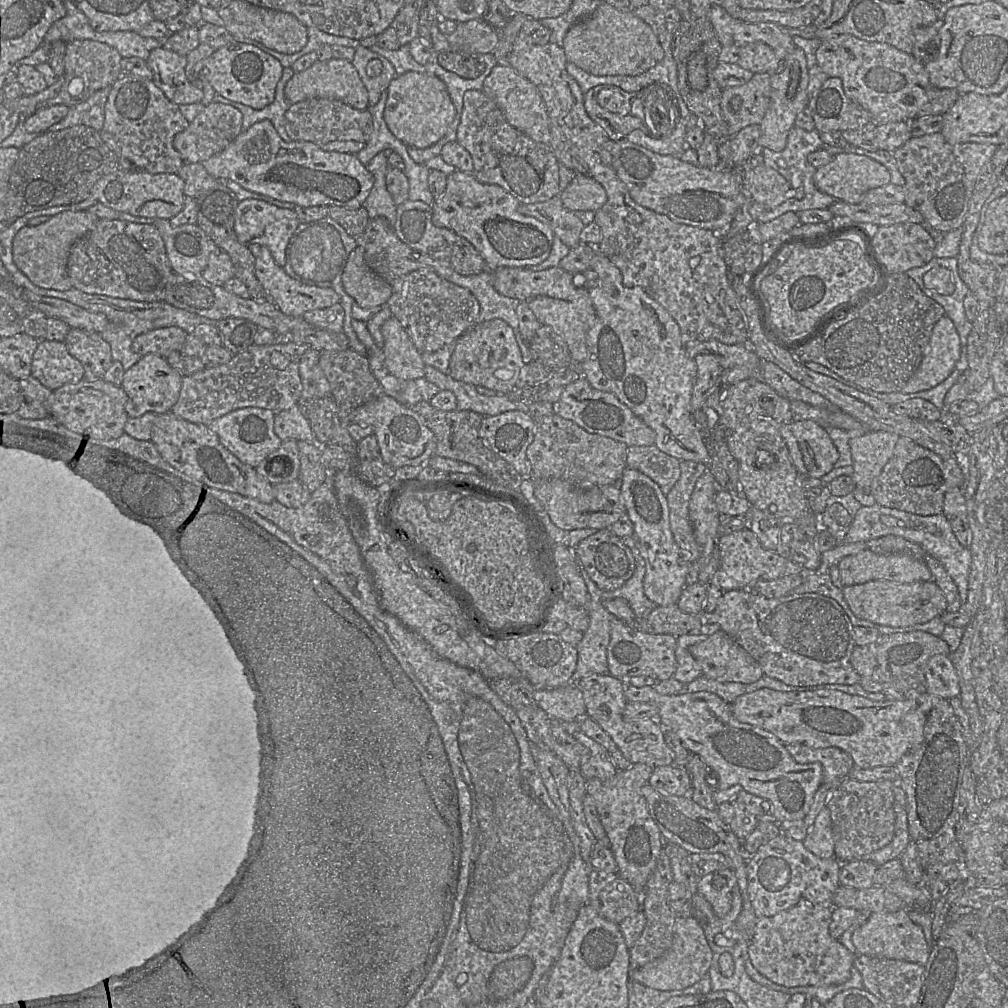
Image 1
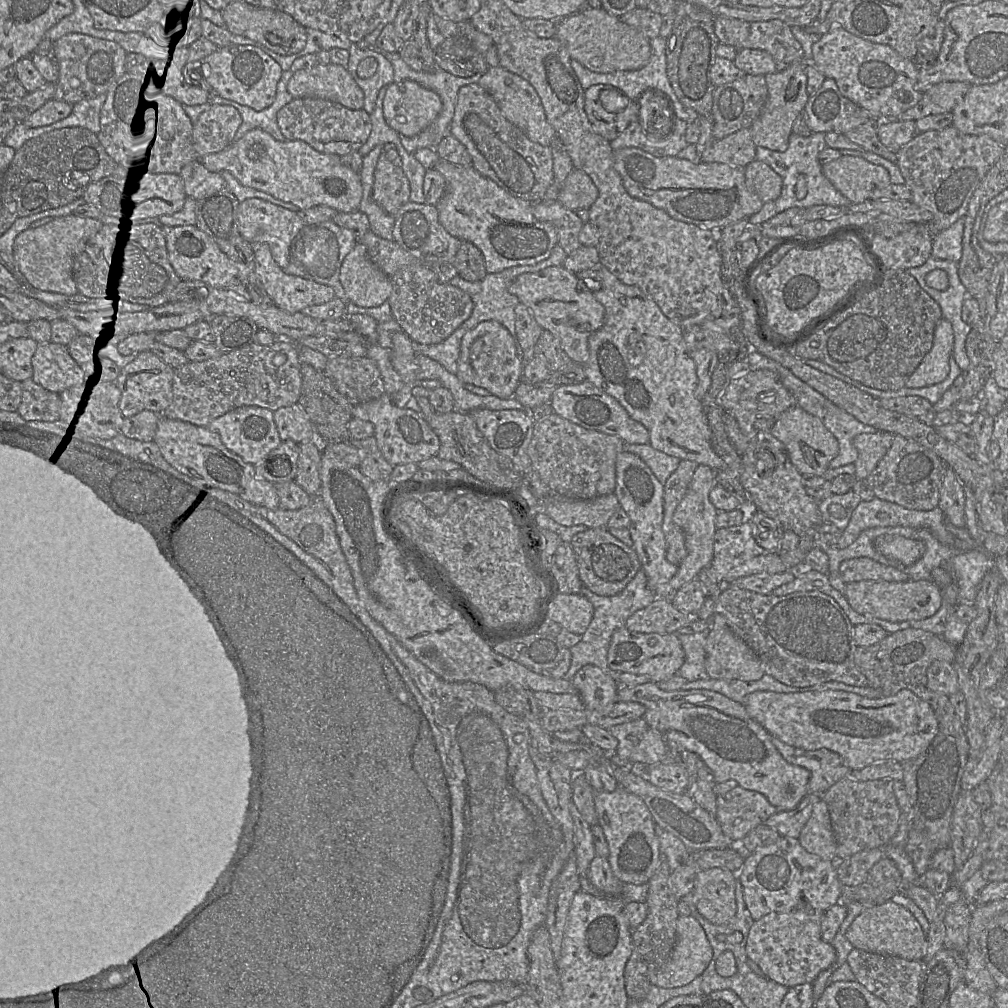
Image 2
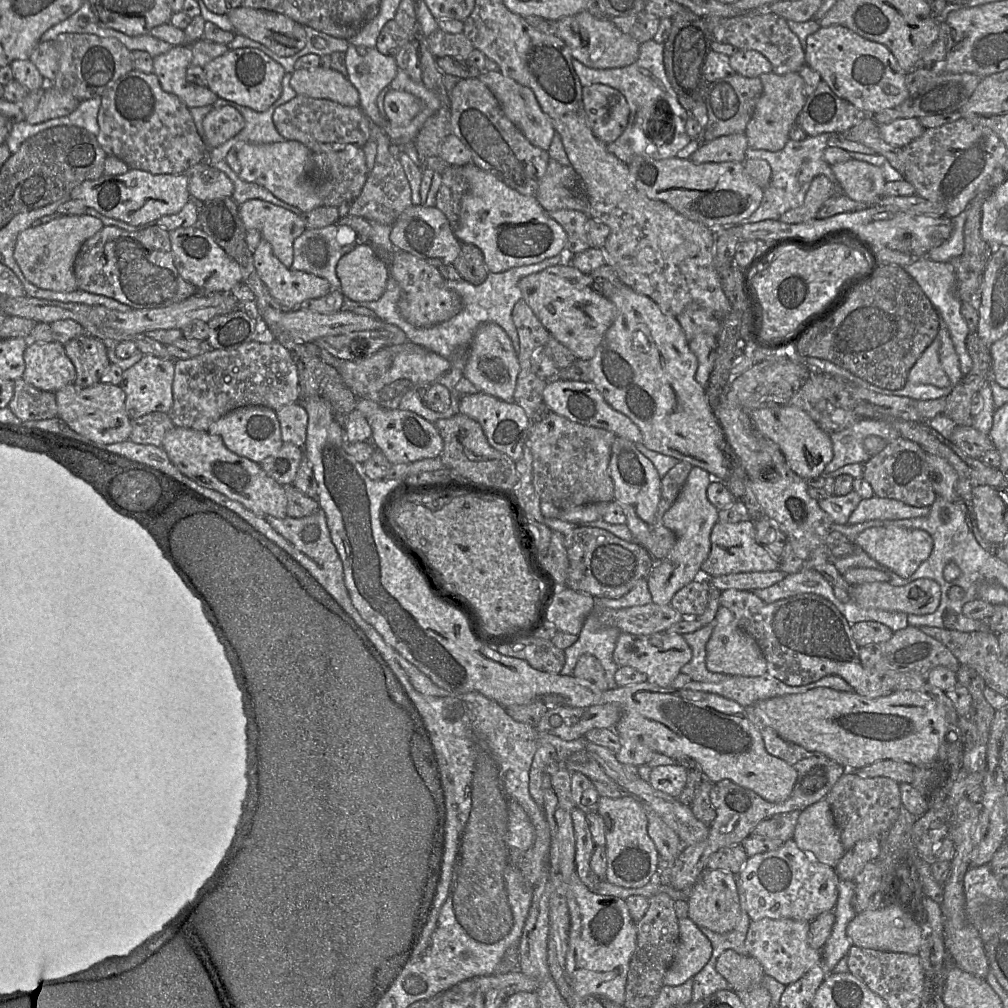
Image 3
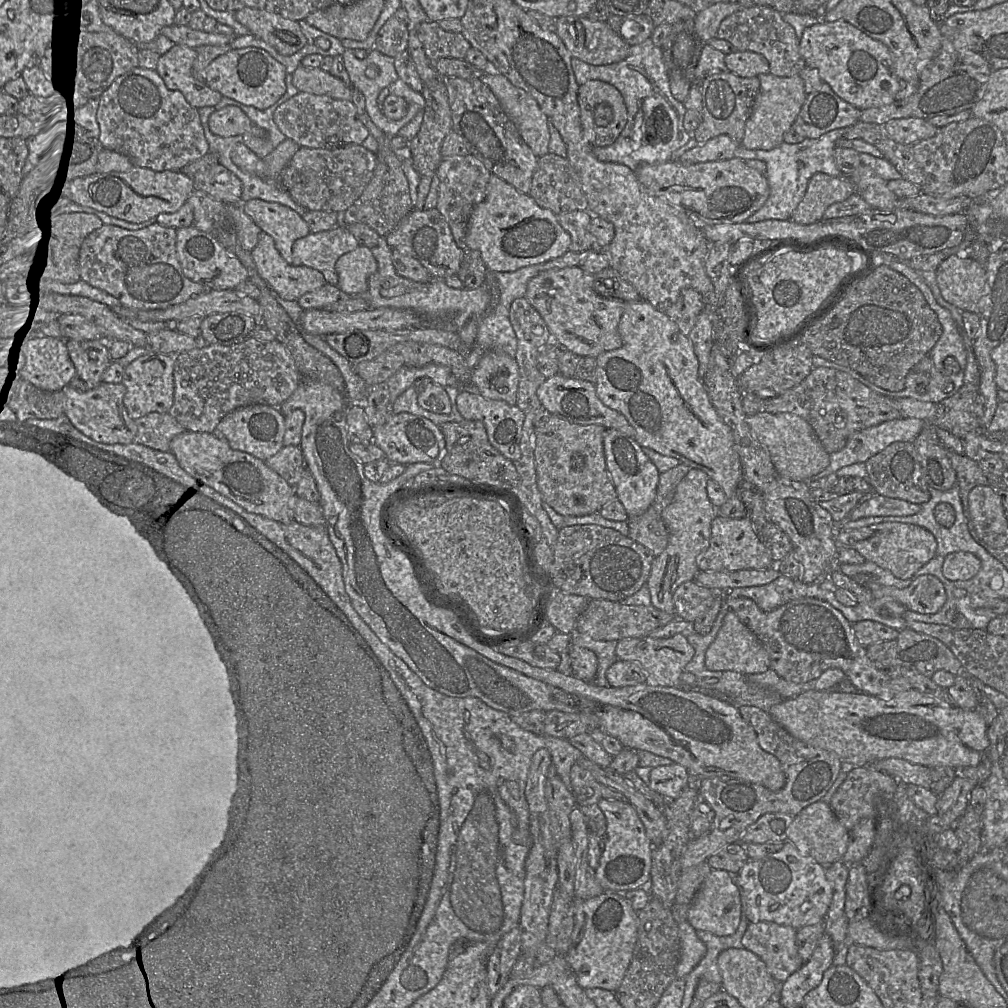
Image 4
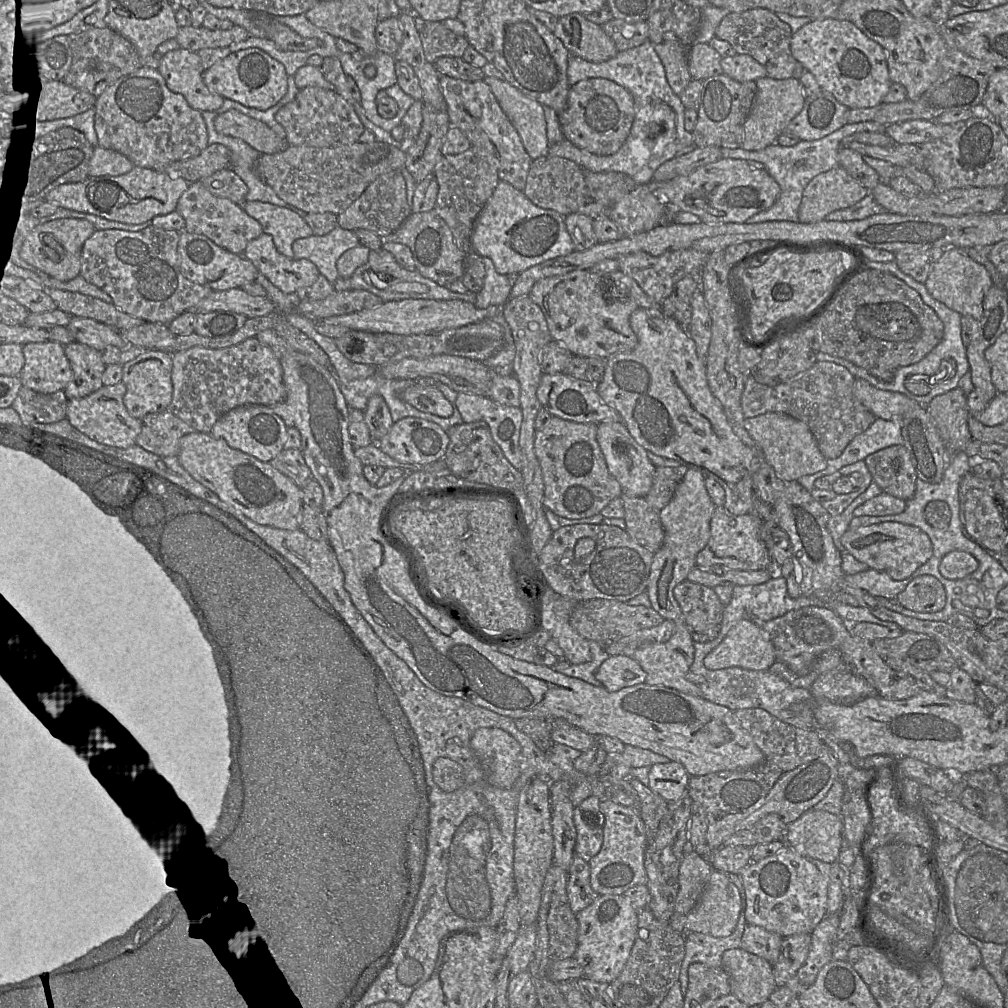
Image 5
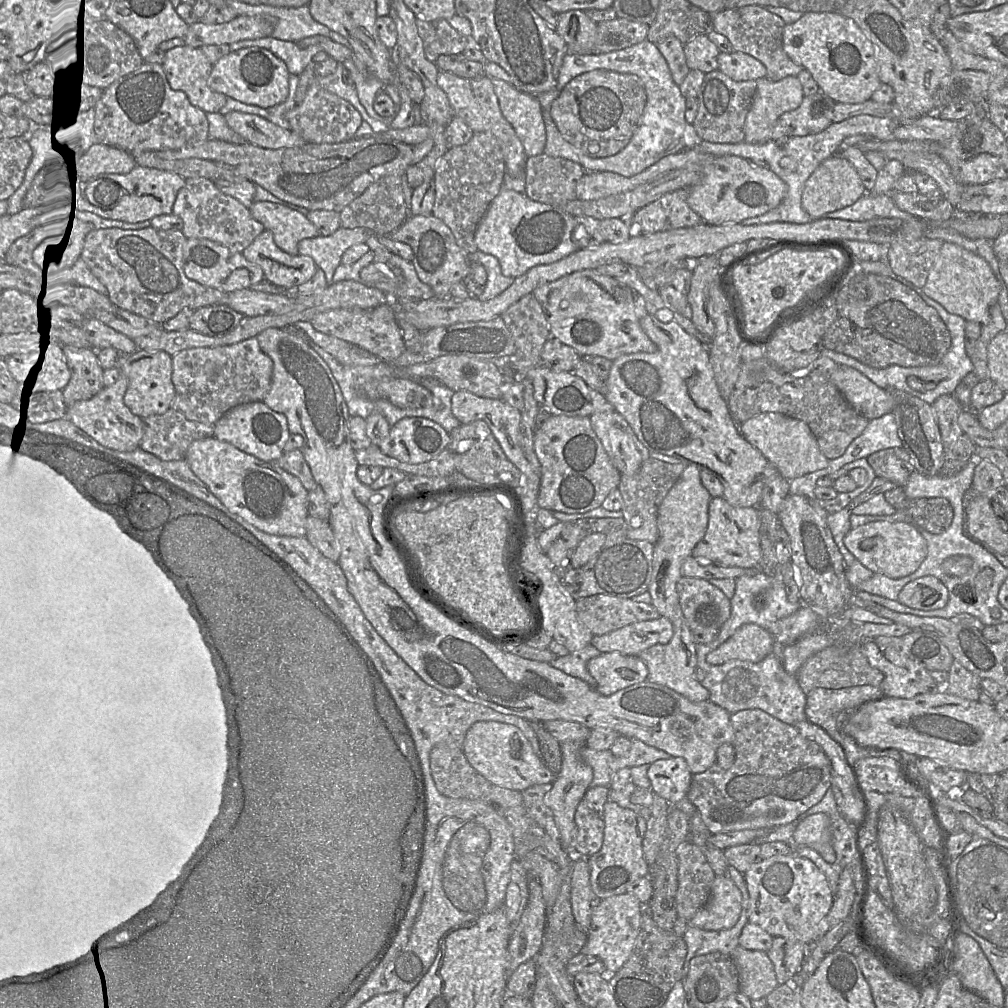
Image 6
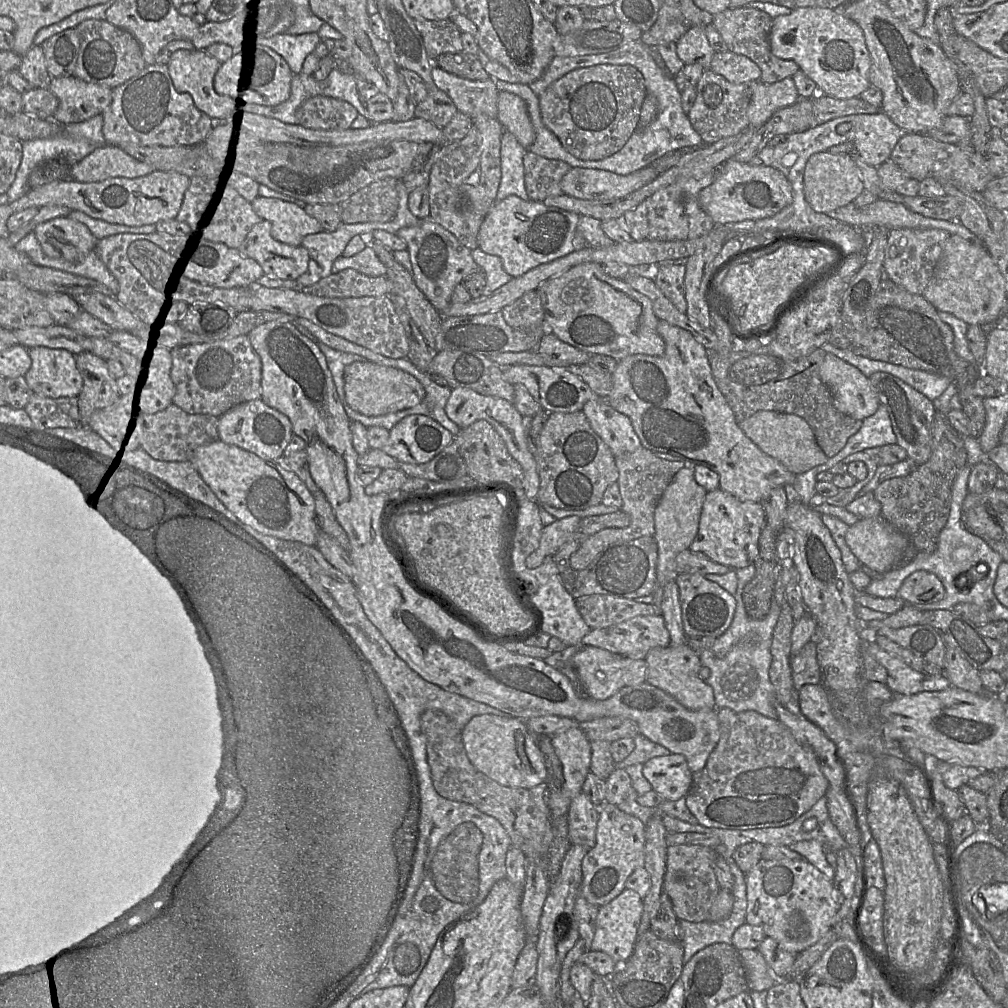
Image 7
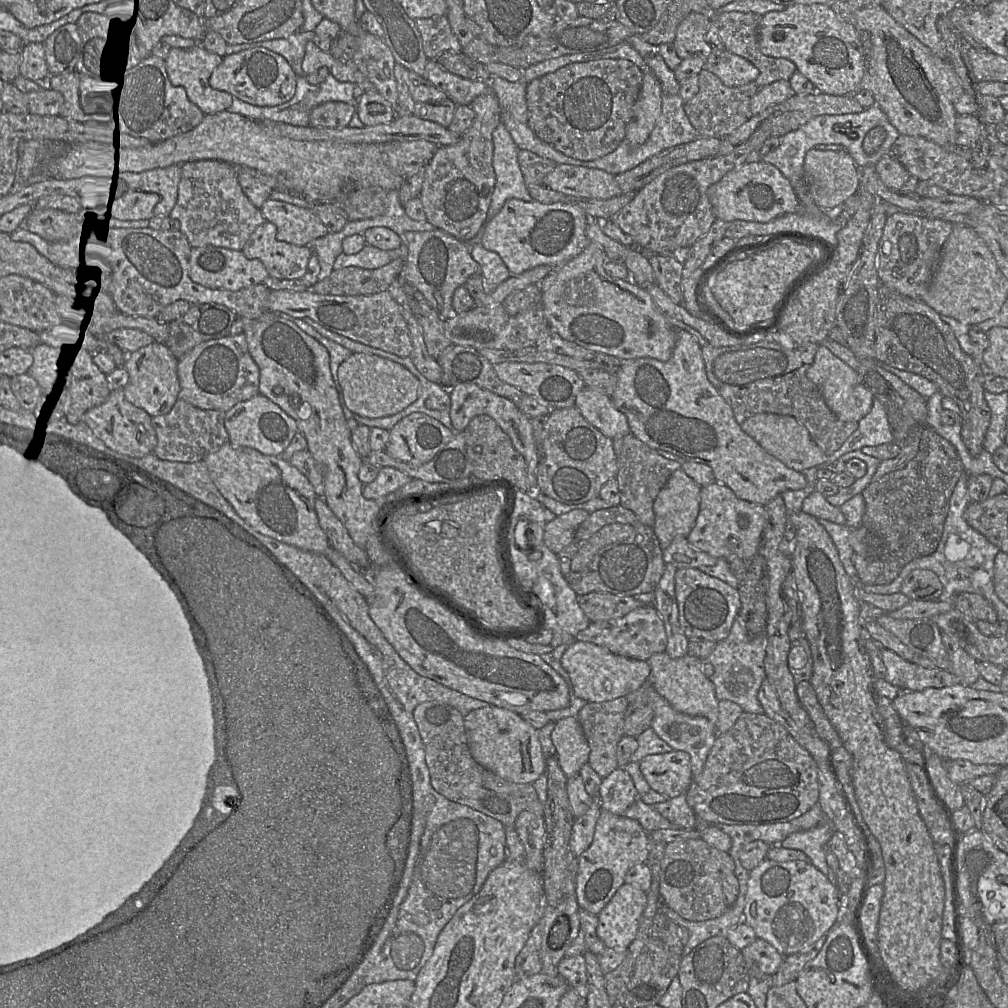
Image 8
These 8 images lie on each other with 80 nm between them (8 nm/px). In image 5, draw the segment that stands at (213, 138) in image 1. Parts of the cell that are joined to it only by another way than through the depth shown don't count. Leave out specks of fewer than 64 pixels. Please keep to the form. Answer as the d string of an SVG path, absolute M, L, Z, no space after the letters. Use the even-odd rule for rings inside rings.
M231 109L219 114L215 128L220 134L242 139L261 154L273 154L289 146L286 138L279 137L265 123Z

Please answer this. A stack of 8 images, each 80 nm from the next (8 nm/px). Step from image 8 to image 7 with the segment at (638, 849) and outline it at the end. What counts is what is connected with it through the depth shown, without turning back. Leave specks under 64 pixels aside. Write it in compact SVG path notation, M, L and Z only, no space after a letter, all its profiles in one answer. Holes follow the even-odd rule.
M609 802L600 806L596 845L582 861L580 895L598 907L608 904L626 889L628 877L645 864L646 824Z

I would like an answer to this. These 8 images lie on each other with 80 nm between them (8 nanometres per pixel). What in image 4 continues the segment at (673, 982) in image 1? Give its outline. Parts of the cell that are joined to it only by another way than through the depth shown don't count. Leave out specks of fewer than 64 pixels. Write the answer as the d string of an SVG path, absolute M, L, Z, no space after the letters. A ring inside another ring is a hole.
M688 922L679 924L679 938L681 941L681 956L676 966L676 979L683 979L703 959L706 945L698 938L696 930Z

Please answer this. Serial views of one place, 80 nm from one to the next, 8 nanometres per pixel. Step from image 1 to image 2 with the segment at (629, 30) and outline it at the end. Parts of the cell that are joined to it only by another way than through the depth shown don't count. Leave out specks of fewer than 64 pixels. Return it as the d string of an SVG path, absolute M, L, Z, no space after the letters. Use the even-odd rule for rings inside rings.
M582 8L557 22L555 37L566 47L571 59L592 72L610 73L643 68L650 60L650 40L636 28L610 15L603 8Z

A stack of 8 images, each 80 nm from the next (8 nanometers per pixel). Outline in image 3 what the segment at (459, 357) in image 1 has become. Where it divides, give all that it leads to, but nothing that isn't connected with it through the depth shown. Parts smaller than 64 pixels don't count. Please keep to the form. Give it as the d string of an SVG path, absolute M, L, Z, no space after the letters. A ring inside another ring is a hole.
M484 323L475 331L469 346L463 376L478 390L507 403L514 403L520 365L510 337L496 323Z

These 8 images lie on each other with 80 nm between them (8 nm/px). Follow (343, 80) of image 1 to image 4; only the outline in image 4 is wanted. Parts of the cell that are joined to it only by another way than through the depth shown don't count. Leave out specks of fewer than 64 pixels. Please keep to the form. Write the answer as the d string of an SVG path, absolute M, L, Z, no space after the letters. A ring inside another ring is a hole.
M298 66L292 74L292 84L299 92L307 92L315 95L326 95L339 100L351 100L352 86L347 86L341 79L330 72L323 71L320 67Z

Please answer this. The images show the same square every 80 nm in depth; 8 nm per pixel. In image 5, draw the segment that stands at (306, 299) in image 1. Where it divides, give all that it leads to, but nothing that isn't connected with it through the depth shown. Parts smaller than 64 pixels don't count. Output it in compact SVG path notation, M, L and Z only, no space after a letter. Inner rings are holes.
M262 233L249 242L243 256L274 286L284 293L311 286L319 277L318 268L308 259L291 259L281 254L270 234Z

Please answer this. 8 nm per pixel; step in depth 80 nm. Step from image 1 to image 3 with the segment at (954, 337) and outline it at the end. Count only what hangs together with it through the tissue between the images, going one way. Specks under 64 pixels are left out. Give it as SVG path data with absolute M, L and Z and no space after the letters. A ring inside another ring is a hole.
M938 334L930 346L921 354L908 373L907 382L929 384L938 388L950 385L950 380L942 368L939 359L940 339Z

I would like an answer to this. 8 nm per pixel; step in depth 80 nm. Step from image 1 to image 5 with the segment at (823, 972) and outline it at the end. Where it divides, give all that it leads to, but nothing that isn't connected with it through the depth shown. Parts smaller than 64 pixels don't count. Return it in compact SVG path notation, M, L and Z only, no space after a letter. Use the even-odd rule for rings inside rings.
M747 924L741 938L740 948L764 958L774 966L781 955L783 939L778 933Z

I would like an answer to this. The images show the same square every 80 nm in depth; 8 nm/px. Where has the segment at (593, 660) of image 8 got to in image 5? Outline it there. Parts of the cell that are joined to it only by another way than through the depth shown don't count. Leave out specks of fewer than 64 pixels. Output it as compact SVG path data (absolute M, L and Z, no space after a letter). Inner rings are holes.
M610 656L598 668L595 677L610 692L645 683L646 672L632 657Z

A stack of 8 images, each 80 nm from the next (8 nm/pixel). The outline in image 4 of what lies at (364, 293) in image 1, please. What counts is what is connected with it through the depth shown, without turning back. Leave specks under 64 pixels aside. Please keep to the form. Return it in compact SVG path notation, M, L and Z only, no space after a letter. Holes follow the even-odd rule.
M359 245L336 261L339 289L345 295L366 292L369 278L377 271L377 268L378 264L372 250Z

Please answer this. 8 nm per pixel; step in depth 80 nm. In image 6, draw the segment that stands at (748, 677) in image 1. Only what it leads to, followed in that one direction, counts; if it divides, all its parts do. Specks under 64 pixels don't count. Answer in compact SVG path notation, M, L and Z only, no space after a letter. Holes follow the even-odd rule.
M744 624L717 649L706 656L710 665L721 665L730 660L758 663L773 653L774 639L756 624Z

